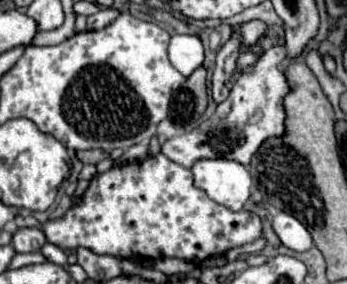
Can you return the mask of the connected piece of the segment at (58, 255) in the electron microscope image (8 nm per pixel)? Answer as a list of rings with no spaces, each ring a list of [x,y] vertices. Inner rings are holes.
[[[47,242],[43,248],[41,248],[41,254],[53,262],[53,264],[59,264],[59,266],[67,266],[67,252],[63,252],[61,248],[53,246],[51,242]]]

